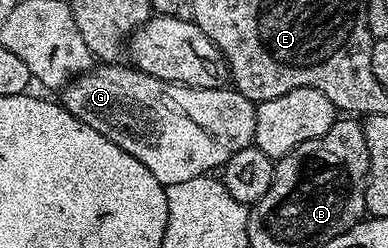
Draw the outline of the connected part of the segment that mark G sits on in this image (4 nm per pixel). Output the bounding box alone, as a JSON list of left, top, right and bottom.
[60,62,255,186]

